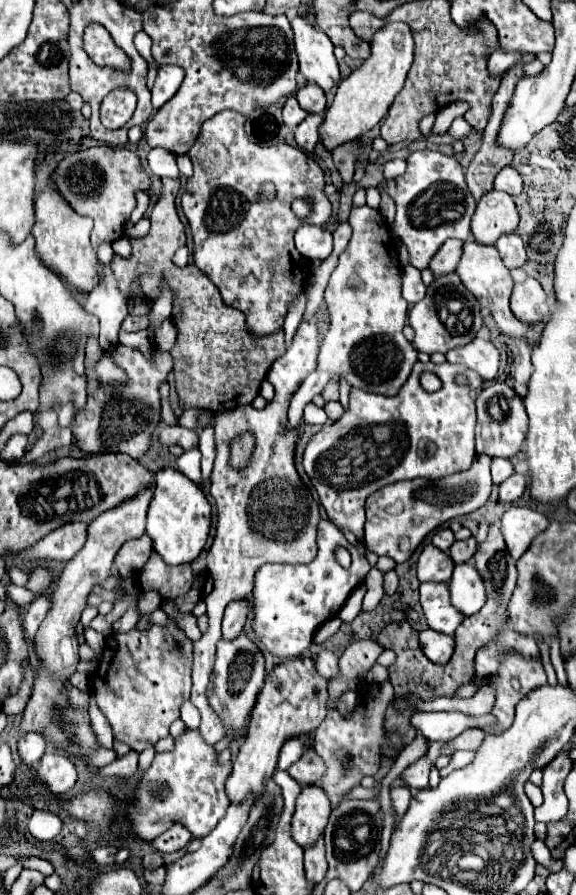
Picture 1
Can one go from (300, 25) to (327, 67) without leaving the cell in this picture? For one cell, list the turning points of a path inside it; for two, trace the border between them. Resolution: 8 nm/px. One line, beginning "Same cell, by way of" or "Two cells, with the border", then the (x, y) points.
Same cell, by way of (312, 48)

